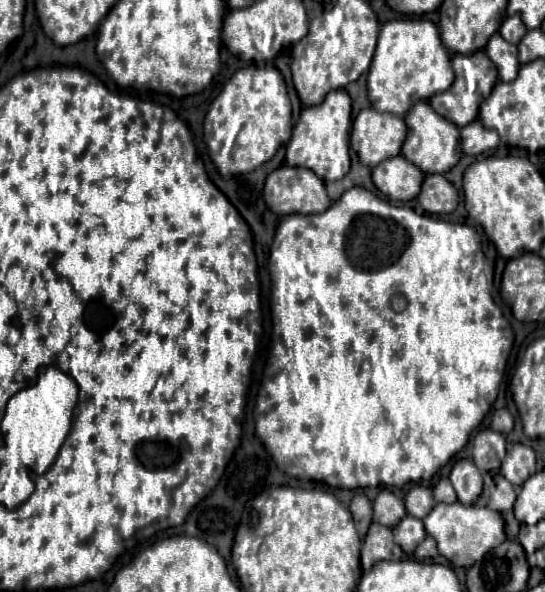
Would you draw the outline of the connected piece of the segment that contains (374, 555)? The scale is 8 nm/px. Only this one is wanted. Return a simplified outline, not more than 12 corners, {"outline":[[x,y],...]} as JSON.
{"outline":[[373,524],[361,548],[363,572],[391,560],[391,528]]}

